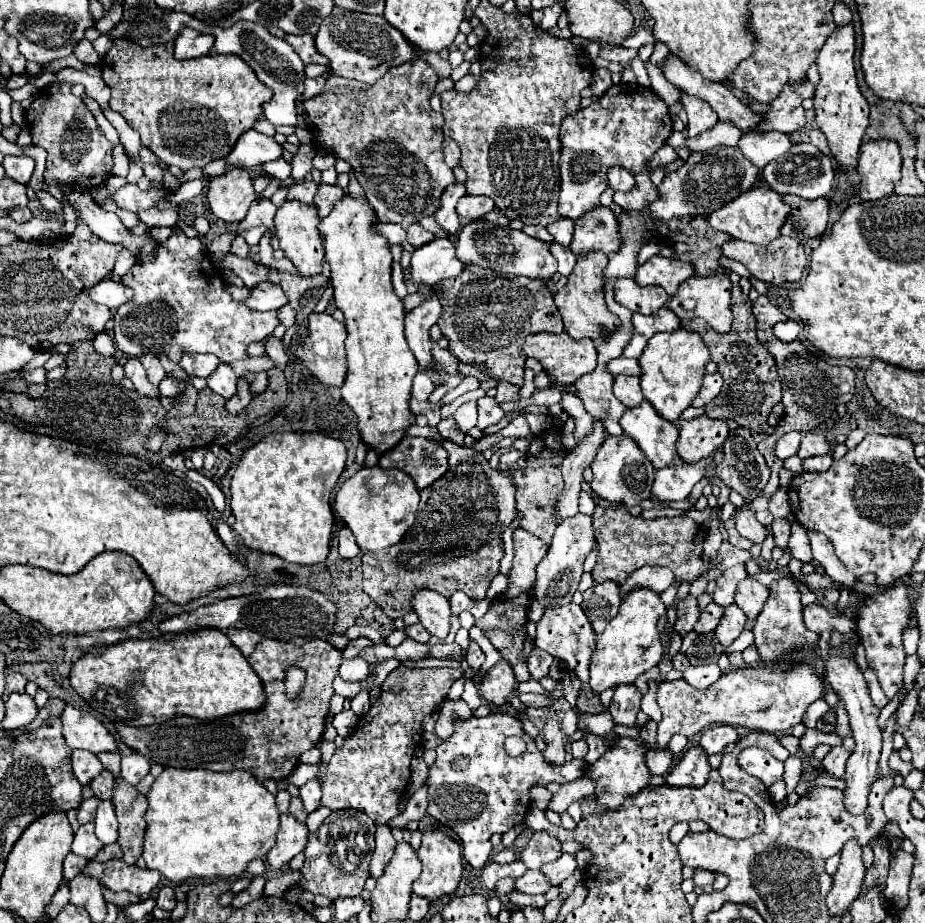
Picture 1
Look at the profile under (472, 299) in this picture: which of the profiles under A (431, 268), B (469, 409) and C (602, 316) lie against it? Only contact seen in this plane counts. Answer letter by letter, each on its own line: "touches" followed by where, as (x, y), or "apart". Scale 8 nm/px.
A: touches (449, 278)
B: apart
C: touches (558, 311)

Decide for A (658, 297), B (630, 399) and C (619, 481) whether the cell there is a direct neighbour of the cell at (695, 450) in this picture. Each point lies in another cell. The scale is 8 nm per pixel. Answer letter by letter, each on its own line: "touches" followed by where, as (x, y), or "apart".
A: apart
B: apart
C: apart

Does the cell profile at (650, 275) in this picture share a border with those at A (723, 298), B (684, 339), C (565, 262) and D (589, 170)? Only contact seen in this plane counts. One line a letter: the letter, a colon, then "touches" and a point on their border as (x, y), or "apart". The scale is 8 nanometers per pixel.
A: touches (681, 283)
B: apart
C: apart
D: apart

